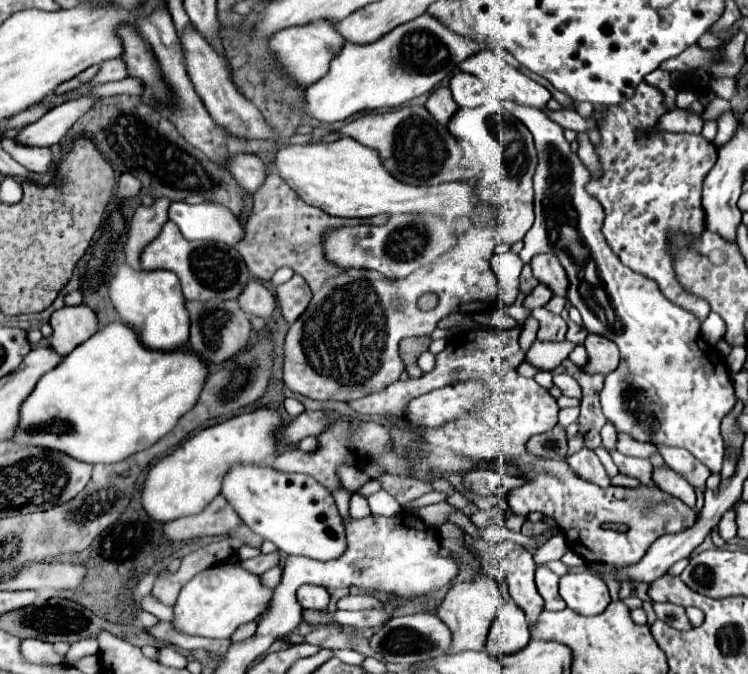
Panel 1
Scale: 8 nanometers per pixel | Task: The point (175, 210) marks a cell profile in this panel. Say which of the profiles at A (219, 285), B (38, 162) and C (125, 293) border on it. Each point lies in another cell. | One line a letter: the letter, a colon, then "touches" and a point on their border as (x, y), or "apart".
A: touches (197, 239)
B: apart
C: apart

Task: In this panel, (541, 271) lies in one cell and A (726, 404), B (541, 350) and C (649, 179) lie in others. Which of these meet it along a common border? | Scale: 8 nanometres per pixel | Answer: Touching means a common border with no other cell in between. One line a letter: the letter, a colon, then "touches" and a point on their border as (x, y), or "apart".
A: touches (561, 265)
B: apart
C: apart

